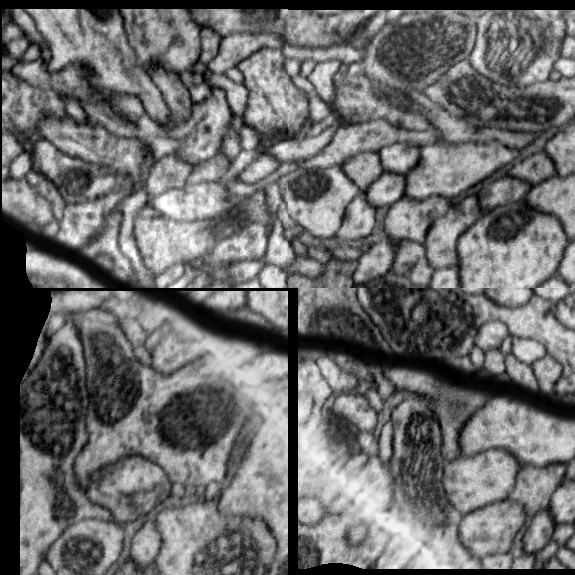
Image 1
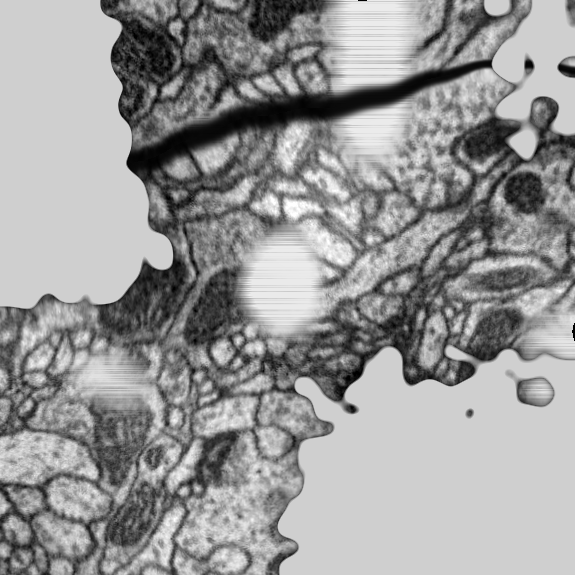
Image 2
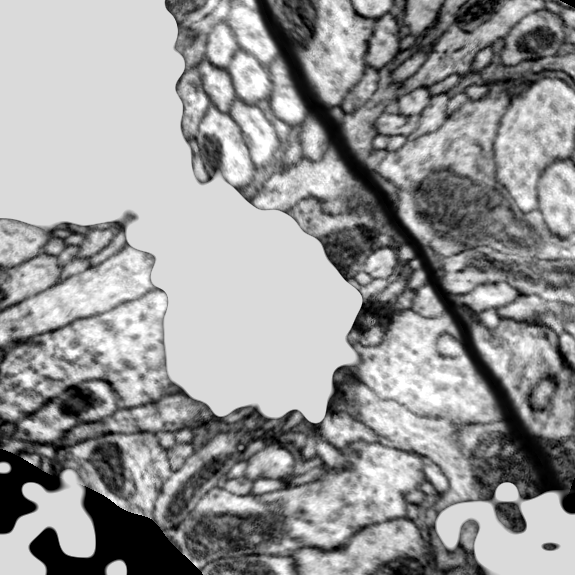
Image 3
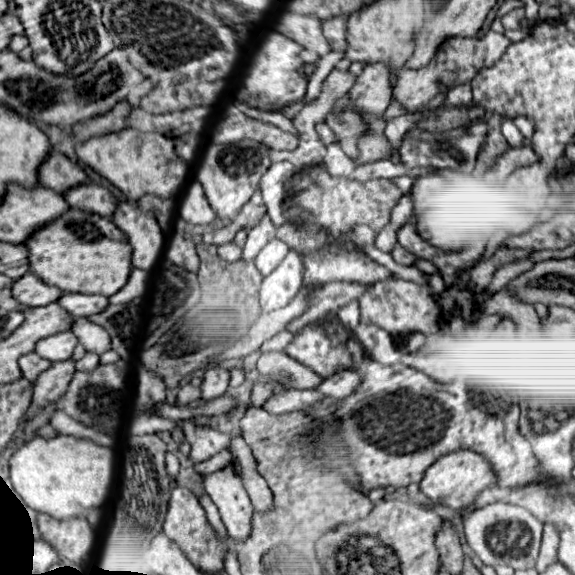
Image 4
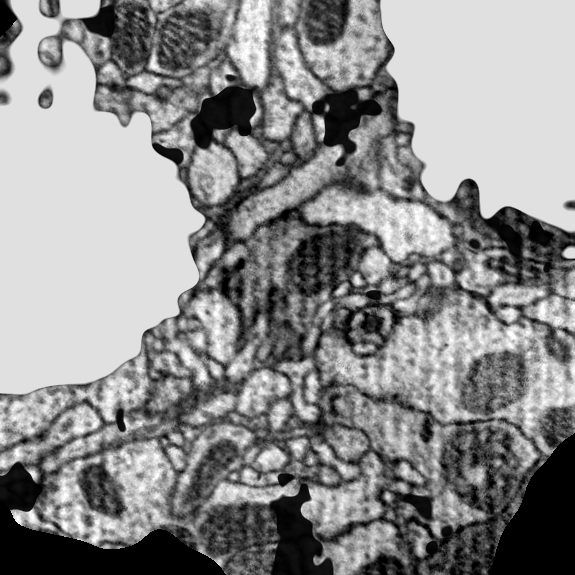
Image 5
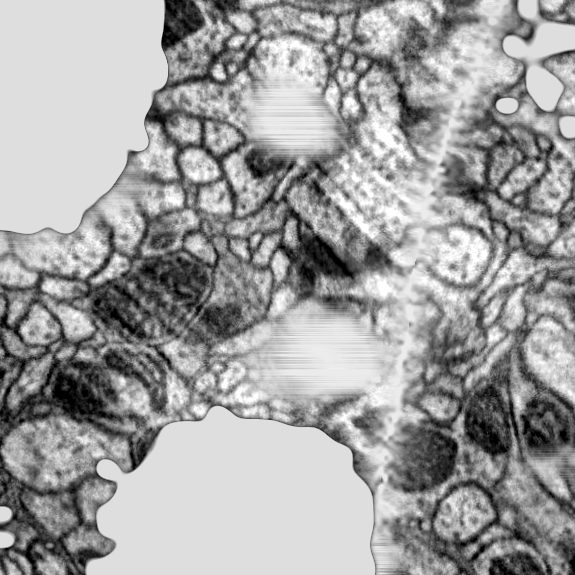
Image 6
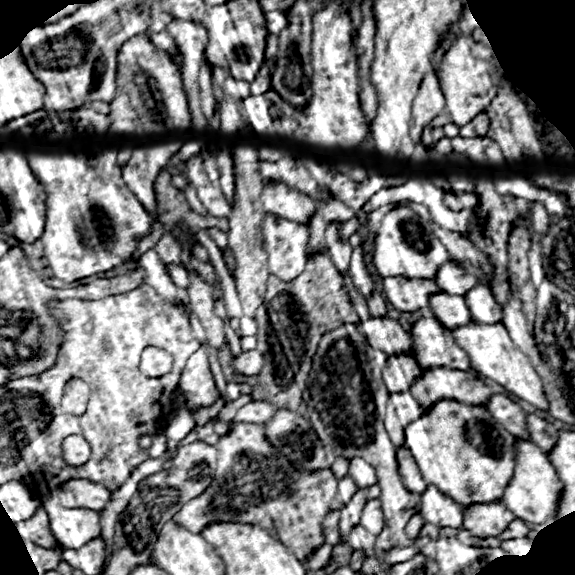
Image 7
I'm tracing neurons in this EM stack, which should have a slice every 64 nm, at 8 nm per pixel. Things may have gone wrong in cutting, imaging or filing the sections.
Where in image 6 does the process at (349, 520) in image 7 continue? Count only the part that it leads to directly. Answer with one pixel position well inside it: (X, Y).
(34, 374)

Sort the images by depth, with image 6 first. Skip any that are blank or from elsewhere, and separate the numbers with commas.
6, 4, 1, 7, 2, 3, 5

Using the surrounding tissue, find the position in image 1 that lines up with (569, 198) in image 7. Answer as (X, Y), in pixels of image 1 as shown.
(366, 28)

